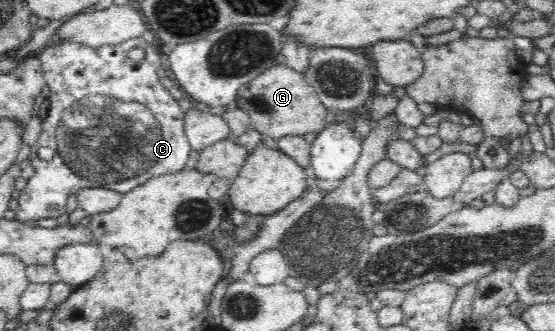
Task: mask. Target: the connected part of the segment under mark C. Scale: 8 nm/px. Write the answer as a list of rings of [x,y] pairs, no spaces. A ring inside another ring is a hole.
[[[137,37],[118,45],[109,45],[94,49],[93,47],[84,47],[81,43],[74,43],[73,41],[63,39],[63,41],[54,40],[48,43],[44,48],[43,53],[38,57],[41,60],[43,75],[45,76],[47,87],[51,90],[51,94],[48,98],[43,100],[37,111],[37,116],[42,120],[42,130],[38,140],[32,145],[30,155],[28,156],[29,161],[31,161],[34,167],[35,174],[27,181],[27,187],[20,191],[20,196],[17,199],[17,220],[25,224],[25,221],[39,221],[39,219],[47,219],[48,217],[57,219],[60,215],[65,213],[65,204],[67,199],[69,199],[69,195],[72,193],[76,194],[81,189],[95,187],[115,190],[124,194],[147,183],[152,178],[177,173],[185,169],[187,159],[189,159],[189,153],[191,153],[192,150],[191,144],[187,139],[187,134],[185,134],[184,117],[186,113],[181,110],[177,100],[171,96],[169,90],[167,90],[159,80],[157,71],[159,71],[159,67],[165,65],[165,63],[161,63],[156,43],[148,43],[143,40],[142,37]],[[133,49],[145,50],[145,57],[139,62],[133,61],[133,59],[129,57],[129,51]]]

